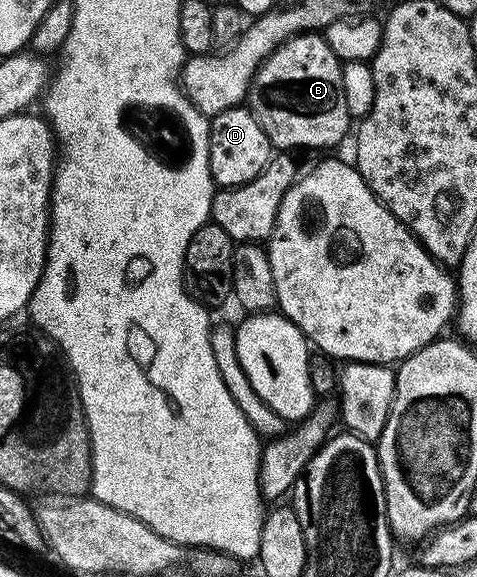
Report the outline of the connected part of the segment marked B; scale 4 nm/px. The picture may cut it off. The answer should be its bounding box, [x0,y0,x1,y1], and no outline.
[248,33,352,149]

